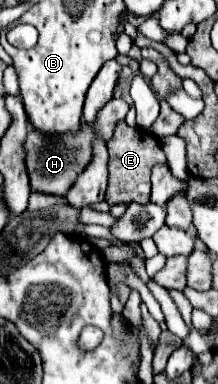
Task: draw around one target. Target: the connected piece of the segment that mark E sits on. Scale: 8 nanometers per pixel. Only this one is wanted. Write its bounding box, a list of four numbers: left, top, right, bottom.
[106,121,166,205]

